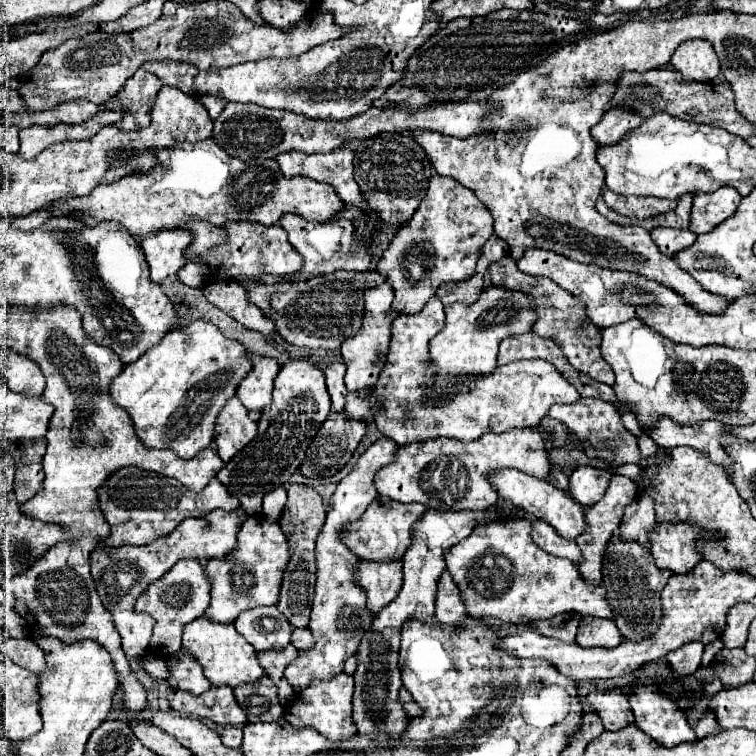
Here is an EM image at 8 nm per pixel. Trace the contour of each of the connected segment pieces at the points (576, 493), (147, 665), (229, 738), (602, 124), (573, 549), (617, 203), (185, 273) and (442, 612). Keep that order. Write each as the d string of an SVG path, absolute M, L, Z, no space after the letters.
M581 465L569 477L569 493L573 499L577 499L585 507L593 505L603 497L611 477L613 473L609 469Z
M151 657L143 661L143 669L153 677L153 679L165 679L167 675L167 663L161 657Z
M225 727L223 733L221 733L221 741L223 741L223 745L237 749L237 747L241 747L243 731L239 727Z
M607 111L591 129L591 137L597 141L599 147L615 145L641 123L643 119L637 119L637 115L629 115L629 111Z
M535 519L533 521L533 531L531 531L533 541L547 553L555 555L555 557L565 557L569 561L573 561L575 565L579 565L583 561L581 549L575 543L575 539L563 539L561 535L557 535L557 531L547 525L545 521Z
M605 191L603 199L613 211L627 217L657 217L677 207L677 201L665 201L653 197L621 197L613 195L611 191Z
M187 263L179 273L179 279L189 285L189 287L203 287L205 281L207 281L207 275L209 275L209 269L205 265L197 265L197 263Z
M445 571L439 579L437 585L437 603L435 603L435 619L439 623L451 625L451 623L459 623L465 621L469 617L465 603L461 599L461 593L457 589L457 583L453 581L451 573Z

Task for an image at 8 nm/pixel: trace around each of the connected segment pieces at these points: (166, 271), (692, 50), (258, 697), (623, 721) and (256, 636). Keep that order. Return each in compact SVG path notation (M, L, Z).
M181 229L159 231L141 241L141 249L151 269L151 281L161 283L165 277L175 275L183 265L183 251L191 243L191 235Z
M693 39L679 45L671 57L671 65L683 77L701 83L711 83L721 73L713 45L703 39Z
M269 677L261 679L261 683L247 683L235 687L233 691L239 707L247 715L257 715L257 719L249 719L249 723L277 721L283 717L283 707L277 699L277 687Z
M591 691L581 697L581 701L601 717L605 729L609 731L617 731L635 721L627 697L619 691Z
M275 605L243 611L233 625L257 651L287 647L293 631L291 623Z

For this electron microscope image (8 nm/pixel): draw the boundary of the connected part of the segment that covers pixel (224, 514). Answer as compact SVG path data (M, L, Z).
M215 509L205 517L183 519L169 535L163 535L147 545L95 547L91 551L91 577L103 605L113 613L113 621L121 635L123 651L127 657L145 653L155 625L155 621L147 613L135 611L135 601L139 599L139 595L181 559L223 559L237 547L237 533L241 531L241 527L243 519L237 511Z

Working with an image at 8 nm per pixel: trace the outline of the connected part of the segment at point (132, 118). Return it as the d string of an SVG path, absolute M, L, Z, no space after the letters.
M139 69L131 79L127 79L127 83L119 91L119 95L115 99L111 99L109 103L103 103L101 107L103 109L119 109L119 107L129 109L125 119L121 119L115 125L125 131L143 129L151 123L149 107L153 105L153 99L161 87L163 87L163 83L155 75L147 73L145 69Z

